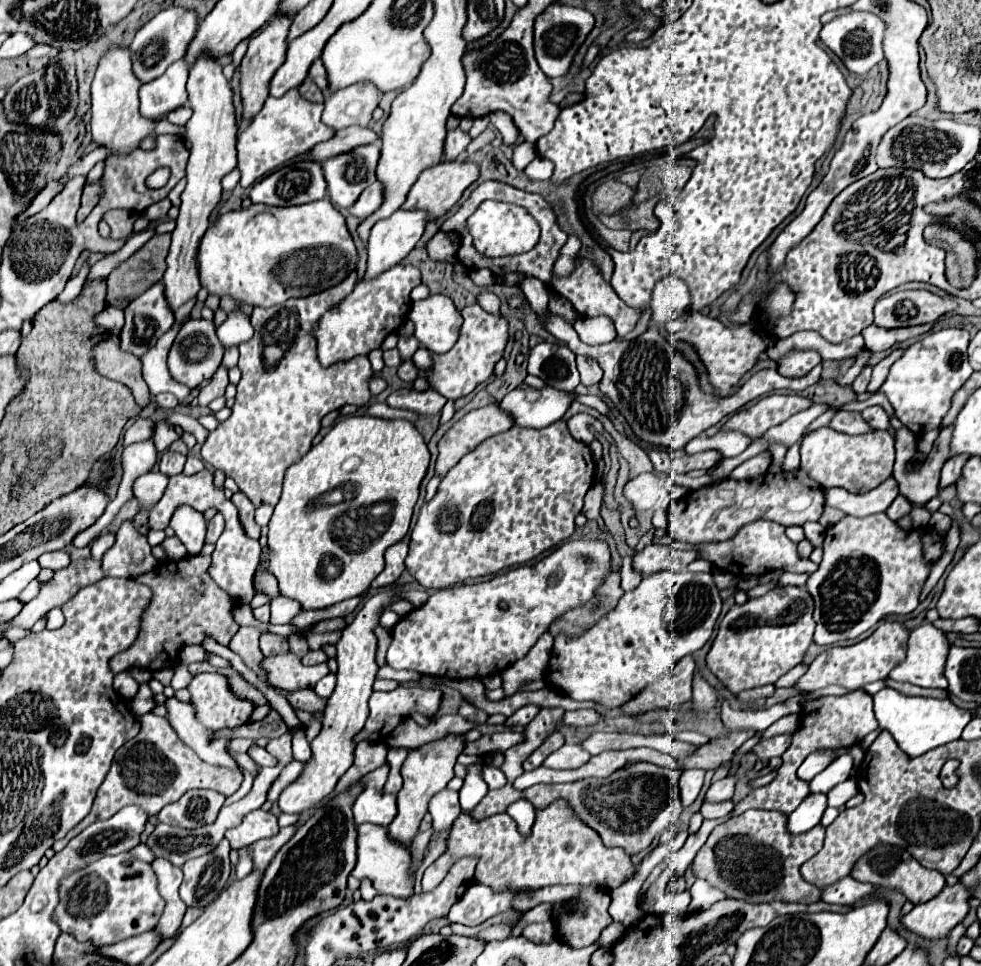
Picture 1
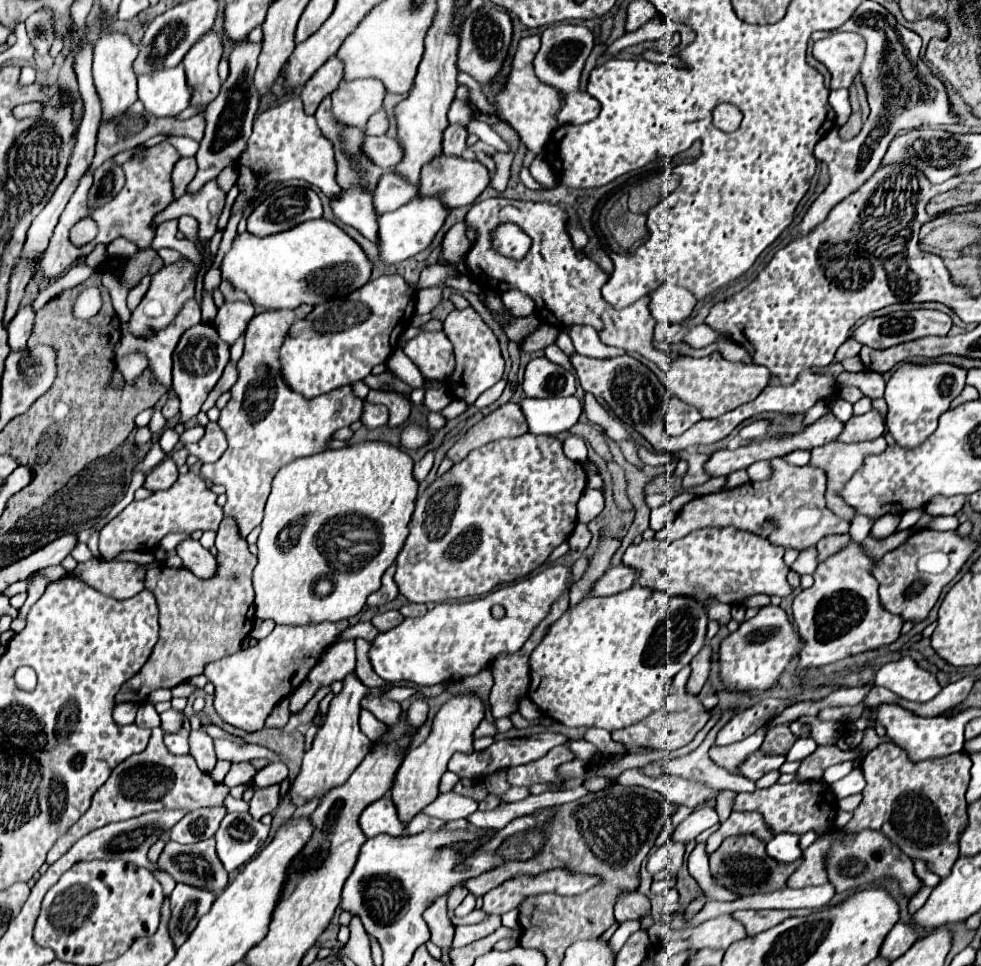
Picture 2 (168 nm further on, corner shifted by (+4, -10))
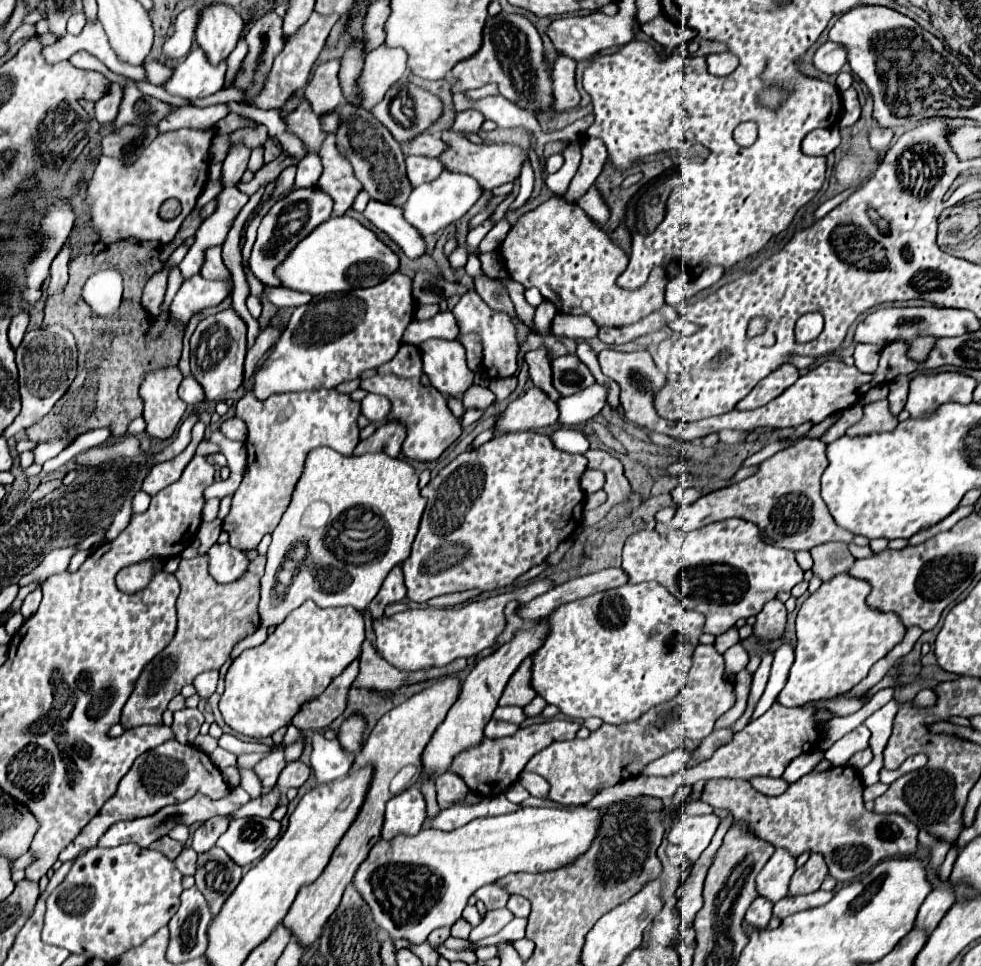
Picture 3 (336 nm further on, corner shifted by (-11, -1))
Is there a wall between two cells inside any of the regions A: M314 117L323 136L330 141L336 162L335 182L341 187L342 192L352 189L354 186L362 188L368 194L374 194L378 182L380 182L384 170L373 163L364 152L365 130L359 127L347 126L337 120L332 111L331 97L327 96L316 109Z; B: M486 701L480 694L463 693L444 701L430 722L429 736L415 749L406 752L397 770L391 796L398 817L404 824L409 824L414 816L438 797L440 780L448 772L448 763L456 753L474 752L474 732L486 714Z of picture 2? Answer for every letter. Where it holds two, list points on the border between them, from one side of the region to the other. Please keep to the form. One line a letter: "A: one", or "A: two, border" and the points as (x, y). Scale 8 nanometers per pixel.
A: one
B: one

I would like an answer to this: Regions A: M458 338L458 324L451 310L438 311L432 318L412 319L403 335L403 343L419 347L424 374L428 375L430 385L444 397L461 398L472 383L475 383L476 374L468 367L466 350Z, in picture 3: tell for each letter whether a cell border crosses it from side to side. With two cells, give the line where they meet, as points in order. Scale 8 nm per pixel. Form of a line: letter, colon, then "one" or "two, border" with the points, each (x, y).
A: two, border (457, 339), (446, 340), (441, 337), (430, 337), (418, 346)

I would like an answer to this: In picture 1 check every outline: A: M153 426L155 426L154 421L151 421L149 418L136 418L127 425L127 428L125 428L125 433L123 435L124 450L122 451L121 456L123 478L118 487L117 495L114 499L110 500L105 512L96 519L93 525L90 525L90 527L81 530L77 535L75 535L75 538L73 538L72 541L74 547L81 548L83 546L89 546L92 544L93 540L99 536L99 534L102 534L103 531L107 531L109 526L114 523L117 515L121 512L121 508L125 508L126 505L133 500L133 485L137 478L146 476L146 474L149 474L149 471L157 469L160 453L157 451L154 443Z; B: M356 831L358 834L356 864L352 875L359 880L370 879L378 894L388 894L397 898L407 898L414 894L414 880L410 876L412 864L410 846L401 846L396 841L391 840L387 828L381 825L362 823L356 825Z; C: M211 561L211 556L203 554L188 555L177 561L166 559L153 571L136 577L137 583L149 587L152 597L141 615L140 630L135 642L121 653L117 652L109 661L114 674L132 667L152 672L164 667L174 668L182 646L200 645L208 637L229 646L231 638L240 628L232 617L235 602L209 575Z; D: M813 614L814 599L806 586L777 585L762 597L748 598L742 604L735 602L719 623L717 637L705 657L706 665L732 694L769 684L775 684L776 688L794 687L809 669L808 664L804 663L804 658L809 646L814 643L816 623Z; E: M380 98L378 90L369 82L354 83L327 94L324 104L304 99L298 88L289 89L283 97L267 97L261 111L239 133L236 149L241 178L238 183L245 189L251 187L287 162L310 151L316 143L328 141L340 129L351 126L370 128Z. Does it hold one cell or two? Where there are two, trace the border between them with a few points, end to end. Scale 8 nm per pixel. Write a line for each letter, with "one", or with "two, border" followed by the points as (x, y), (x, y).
A: two, border (152, 436), (138, 442), (124, 447)
B: one
C: one
D: two, border (803, 662), (799, 662), (785, 672), (775, 683)
E: two, border (324, 104), (321, 120), (335, 131)

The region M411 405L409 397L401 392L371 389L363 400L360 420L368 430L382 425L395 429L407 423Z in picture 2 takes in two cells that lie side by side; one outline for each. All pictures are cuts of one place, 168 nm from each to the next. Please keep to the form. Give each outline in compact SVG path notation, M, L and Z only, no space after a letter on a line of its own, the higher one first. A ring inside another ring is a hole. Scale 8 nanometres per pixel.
M371 389L367 394L366 401L368 403L383 404L388 409L389 419L386 426L391 429L405 425L411 413L411 403L409 397L401 392L386 392L378 389Z
M363 400L360 420L368 430L386 425L388 419L389 413L385 405L368 403L368 401Z

